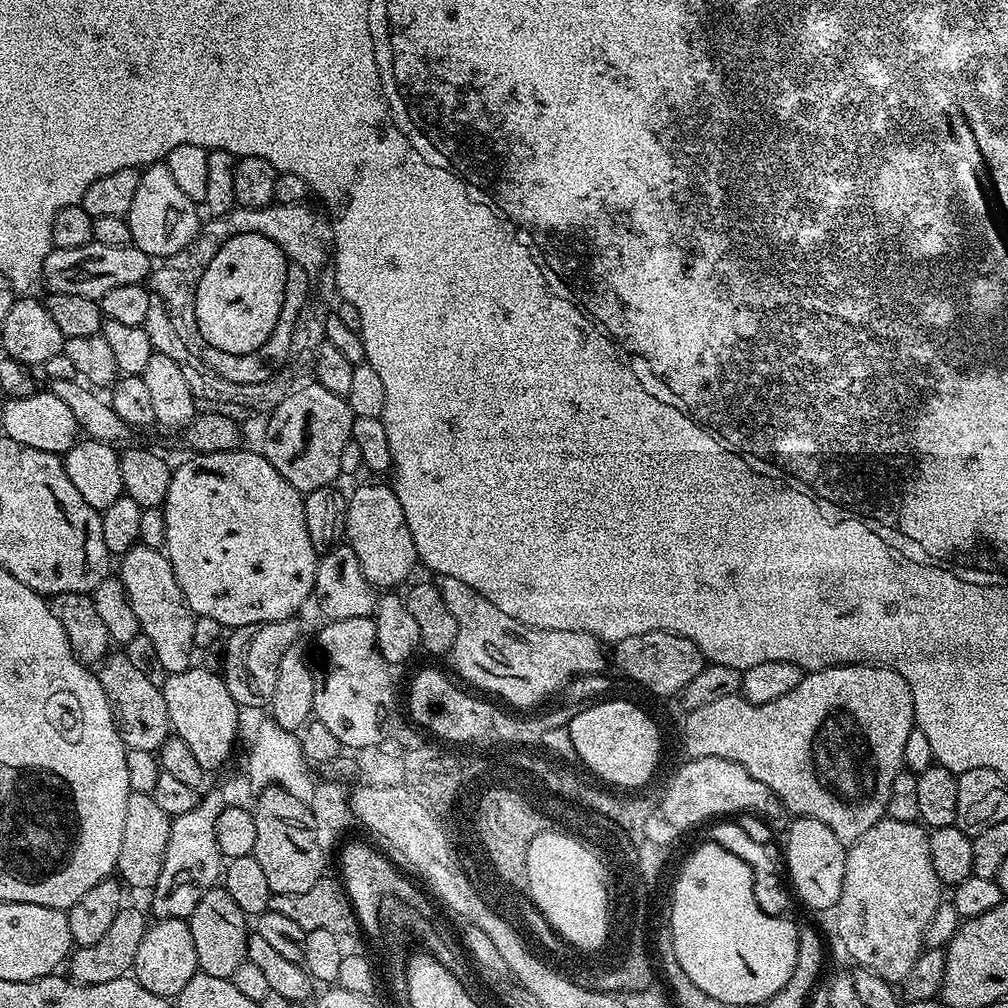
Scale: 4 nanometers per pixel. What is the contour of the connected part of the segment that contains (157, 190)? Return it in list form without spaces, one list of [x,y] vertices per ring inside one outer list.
[[[167,163],[150,164],[140,172],[138,191],[134,193],[134,202],[127,214],[130,234],[135,248],[153,258],[163,258],[178,254],[200,231],[202,223],[201,209],[186,193],[174,183]]]

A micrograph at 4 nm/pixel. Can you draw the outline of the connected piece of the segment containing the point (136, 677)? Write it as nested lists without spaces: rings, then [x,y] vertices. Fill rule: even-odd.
[[[123,654],[109,655],[99,665],[100,685],[112,707],[112,717],[125,748],[159,753],[170,735],[168,703],[161,688],[154,686],[134,662]]]

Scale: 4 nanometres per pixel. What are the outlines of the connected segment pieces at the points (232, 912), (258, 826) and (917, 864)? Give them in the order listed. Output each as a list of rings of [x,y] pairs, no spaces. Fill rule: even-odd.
[[[217,886],[206,890],[206,894],[198,898],[198,906],[194,906],[187,922],[194,938],[194,950],[198,954],[199,971],[210,974],[210,978],[231,980],[234,970],[244,964],[248,955],[249,917],[245,916],[223,886]]]
[[[271,787],[261,791],[252,812],[254,818],[254,850],[258,866],[266,873],[266,882],[272,895],[306,894],[310,886],[325,879],[324,858],[326,851],[318,846],[315,837],[315,819],[309,805],[294,798],[294,794]]]
[[[885,818],[870,826],[847,853],[842,894],[834,909],[836,932],[859,967],[899,985],[911,976],[924,948],[926,926],[942,902],[942,885],[930,860],[928,832],[919,823]]]

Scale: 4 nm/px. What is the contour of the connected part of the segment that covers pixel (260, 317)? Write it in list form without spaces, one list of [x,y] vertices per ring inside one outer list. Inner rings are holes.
[[[238,234],[210,258],[196,291],[198,330],[210,346],[245,356],[270,338],[282,310],[290,261],[280,246],[262,234]]]

